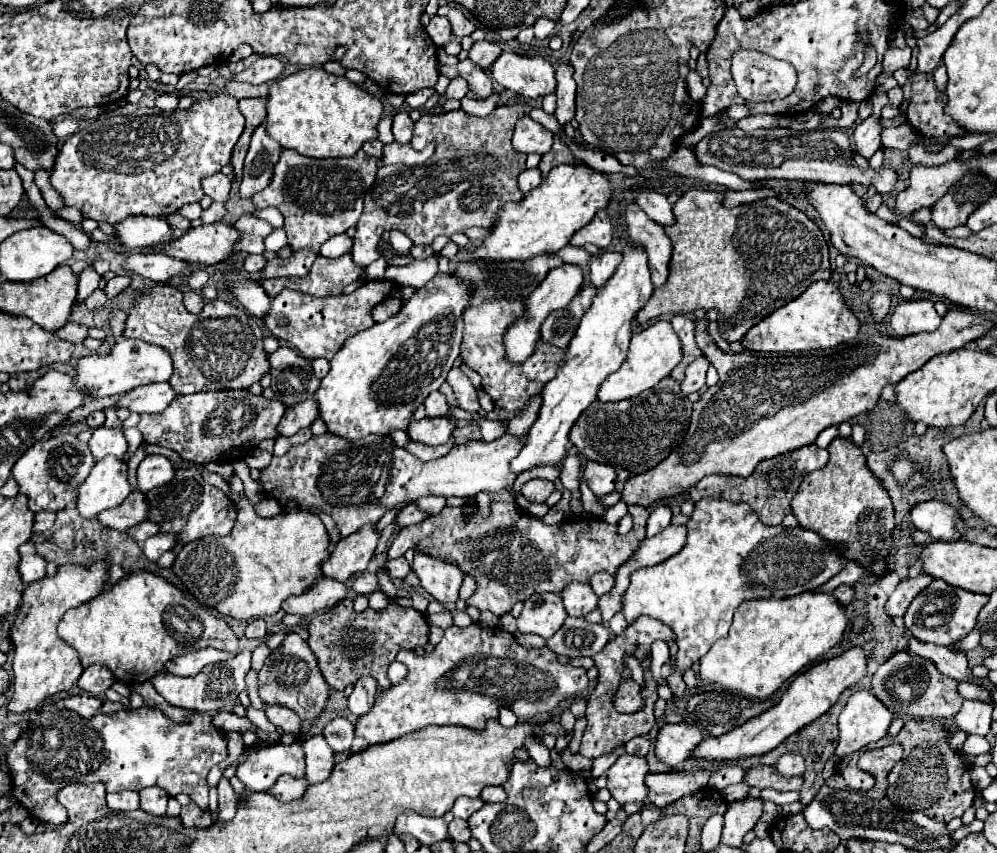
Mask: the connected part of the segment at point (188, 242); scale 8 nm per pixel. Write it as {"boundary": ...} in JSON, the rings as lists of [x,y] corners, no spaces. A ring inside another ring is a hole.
{"boundary":[[[216,222],[190,228],[186,234],[174,238],[170,246],[154,246],[154,250],[150,252],[162,252],[166,256],[180,258],[192,264],[212,266],[232,256],[232,244],[236,240],[238,232],[234,226]]]}

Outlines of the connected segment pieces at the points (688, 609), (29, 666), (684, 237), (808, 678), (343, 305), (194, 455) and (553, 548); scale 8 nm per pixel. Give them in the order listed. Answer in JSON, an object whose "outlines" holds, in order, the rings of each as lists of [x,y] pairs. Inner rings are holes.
{"outlines":[[[[704,498],[696,502],[696,508],[688,520],[688,538],[684,548],[662,564],[640,568],[630,576],[630,586],[622,596],[622,614],[626,622],[634,622],[640,616],[656,618],[668,624],[678,640],[676,668],[680,672],[692,668],[710,646],[722,638],[732,622],[734,610],[746,600],[758,598],[790,598],[808,590],[816,590],[844,566],[840,550],[830,548],[816,532],[784,526],[764,526],[758,514],[748,504],[734,504],[728,500]]],[[[96,562],[90,568],[68,564],[68,566],[58,568],[58,572],[52,578],[42,578],[38,582],[28,584],[28,588],[22,594],[22,606],[20,606],[20,612],[18,612],[18,620],[14,622],[12,632],[10,632],[10,642],[14,646],[14,660],[12,660],[14,694],[12,694],[12,700],[8,702],[10,712],[22,714],[22,712],[28,712],[28,710],[40,710],[48,698],[52,698],[52,696],[56,696],[64,690],[70,690],[76,684],[76,680],[82,674],[78,652],[72,650],[64,640],[58,638],[56,626],[58,626],[58,622],[60,622],[60,618],[64,616],[66,610],[76,608],[76,606],[92,600],[94,596],[98,596],[106,578],[108,578],[108,570],[102,562]]],[[[688,190],[674,204],[674,218],[676,222],[672,226],[664,226],[674,246],[670,258],[670,278],[666,280],[666,286],[654,288],[648,304],[638,310],[638,324],[646,324],[662,314],[692,314],[698,308],[714,308],[718,312],[720,336],[726,342],[738,342],[754,324],[794,300],[806,290],[806,286],[816,280],[830,280],[832,270],[828,262],[828,244],[822,230],[804,212],[778,198],[724,208],[720,192]]],[[[854,646],[840,656],[834,656],[830,660],[822,660],[822,662],[810,666],[808,670],[804,670],[802,674],[796,676],[796,680],[788,686],[788,690],[782,694],[780,702],[774,708],[762,712],[762,716],[754,716],[752,720],[744,722],[742,726],[730,730],[724,736],[704,738],[692,756],[708,758],[708,760],[738,760],[738,758],[770,752],[784,738],[788,738],[802,726],[814,722],[818,716],[822,716],[846,688],[860,682],[866,676],[866,672],[864,672],[866,666],[868,666],[868,658],[864,656],[864,650],[860,646]]],[[[368,280],[352,294],[338,294],[328,298],[314,298],[308,294],[300,294],[296,290],[282,290],[274,300],[270,314],[264,318],[266,328],[280,340],[286,340],[286,344],[294,350],[298,350],[304,358],[326,358],[332,360],[332,356],[340,350],[346,338],[354,336],[358,330],[366,330],[374,324],[372,308],[386,298],[390,298],[392,290],[398,286],[390,280]]],[[[248,390],[198,392],[176,396],[162,414],[142,414],[136,428],[142,432],[144,442],[168,446],[184,460],[192,460],[196,464],[226,462],[244,458],[264,438],[276,438],[276,426],[284,416],[284,410],[286,408],[280,400],[266,400],[264,396],[254,396]]],[[[492,502],[492,514],[488,516],[488,518],[484,518],[484,516],[480,516],[480,512],[478,512],[478,508],[476,506],[462,506],[462,508],[444,508],[438,516],[430,516],[430,518],[426,518],[426,520],[422,520],[420,524],[414,524],[414,526],[408,526],[408,528],[402,528],[400,532],[398,532],[398,536],[392,540],[392,544],[390,544],[390,548],[388,548],[388,560],[394,560],[394,558],[400,558],[400,556],[404,556],[404,552],[408,550],[408,548],[420,548],[420,550],[428,550],[430,554],[434,554],[436,557],[444,558],[444,560],[448,560],[448,562],[454,562],[454,564],[458,564],[460,568],[462,568],[462,572],[464,570],[468,570],[468,572],[472,572],[474,574],[474,578],[476,578],[476,592],[466,600],[466,604],[468,606],[474,606],[474,608],[478,608],[478,610],[490,610],[492,614],[496,614],[496,616],[502,616],[502,614],[506,614],[506,612],[510,612],[512,610],[512,606],[518,602],[518,600],[526,600],[526,598],[530,598],[532,594],[538,594],[538,592],[562,592],[562,588],[566,588],[570,582],[590,582],[590,578],[596,574],[596,572],[610,572],[612,576],[618,572],[618,568],[624,564],[624,562],[628,562],[636,552],[638,552],[638,548],[640,548],[640,544],[642,544],[642,540],[646,538],[646,518],[648,518],[648,510],[646,508],[642,508],[642,506],[638,505],[630,505],[628,506],[628,512],[631,514],[633,518],[633,526],[632,530],[628,532],[628,534],[618,534],[618,524],[606,524],[606,522],[602,522],[602,520],[598,520],[598,518],[578,518],[576,522],[574,520],[566,520],[566,522],[562,522],[562,524],[556,524],[556,526],[546,526],[546,524],[542,524],[540,520],[534,520],[532,516],[528,516],[516,502],[508,502],[508,504],[504,504],[504,502]],[[474,550],[478,550],[480,552],[480,556],[478,556],[478,560],[476,562],[472,562],[470,560],[470,554],[474,552]]]]}

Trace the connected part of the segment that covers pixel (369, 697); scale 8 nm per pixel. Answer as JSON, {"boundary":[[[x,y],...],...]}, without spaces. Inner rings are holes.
{"boundary":[[[360,678],[354,684],[354,692],[348,698],[348,710],[356,716],[364,716],[374,706],[376,694],[376,680],[374,678]]]}

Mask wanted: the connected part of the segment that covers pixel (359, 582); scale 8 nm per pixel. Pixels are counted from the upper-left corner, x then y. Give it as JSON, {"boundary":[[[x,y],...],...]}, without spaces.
{"boundary":[[[362,572],[362,574],[358,574],[356,580],[354,580],[354,584],[352,584],[352,588],[354,588],[354,592],[358,592],[358,594],[382,592],[382,588],[380,588],[380,584],[378,584],[378,578],[376,578],[376,574],[372,574],[372,572]]]}

